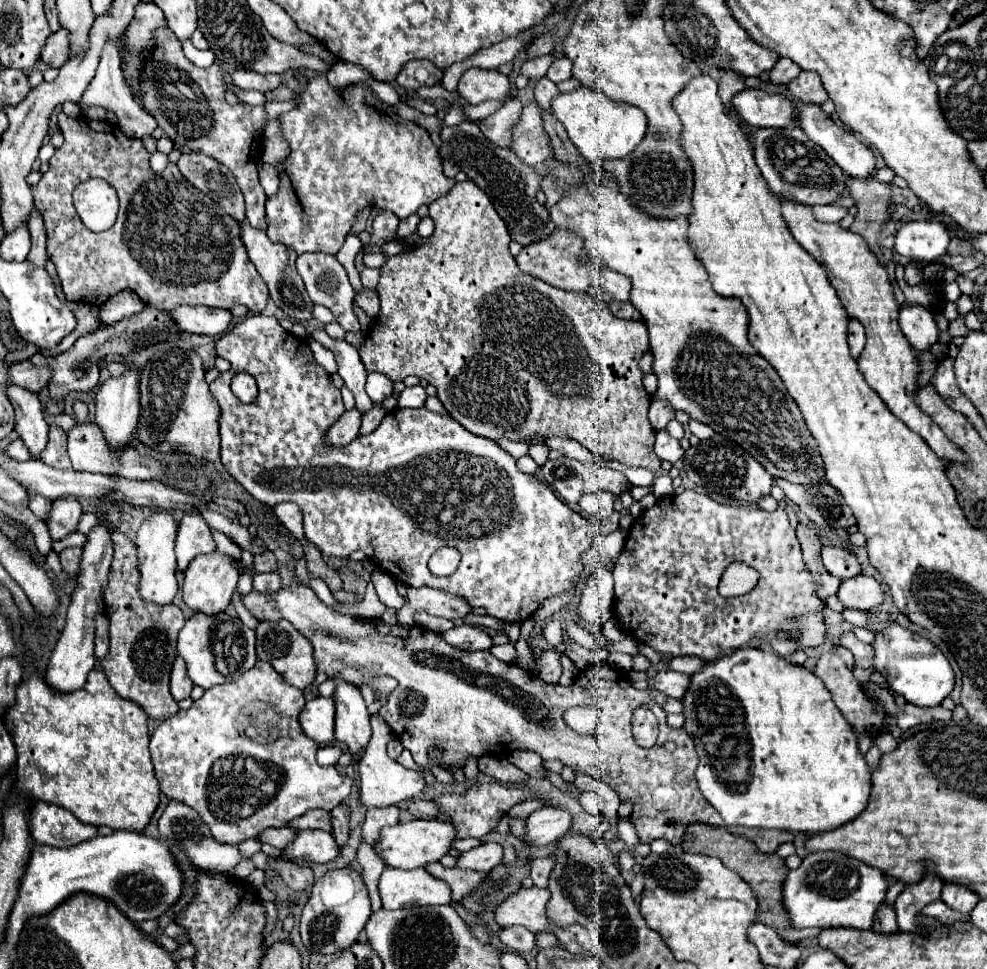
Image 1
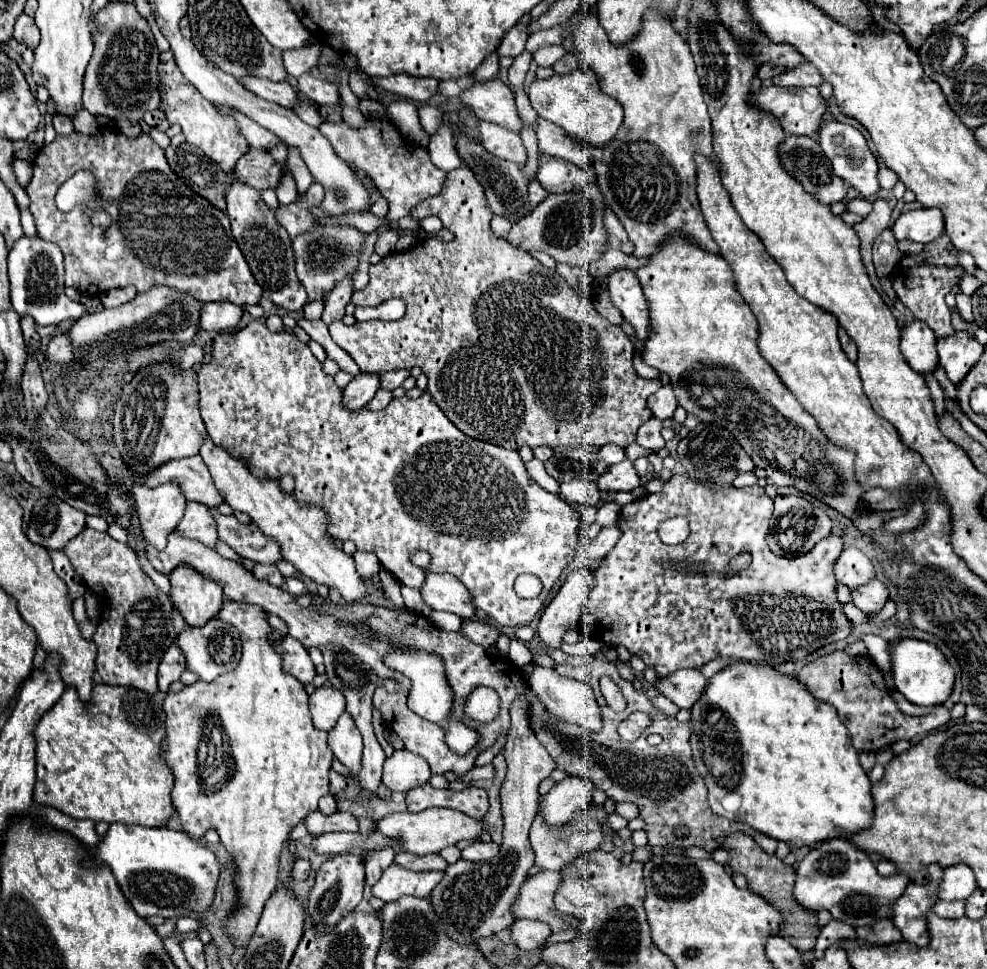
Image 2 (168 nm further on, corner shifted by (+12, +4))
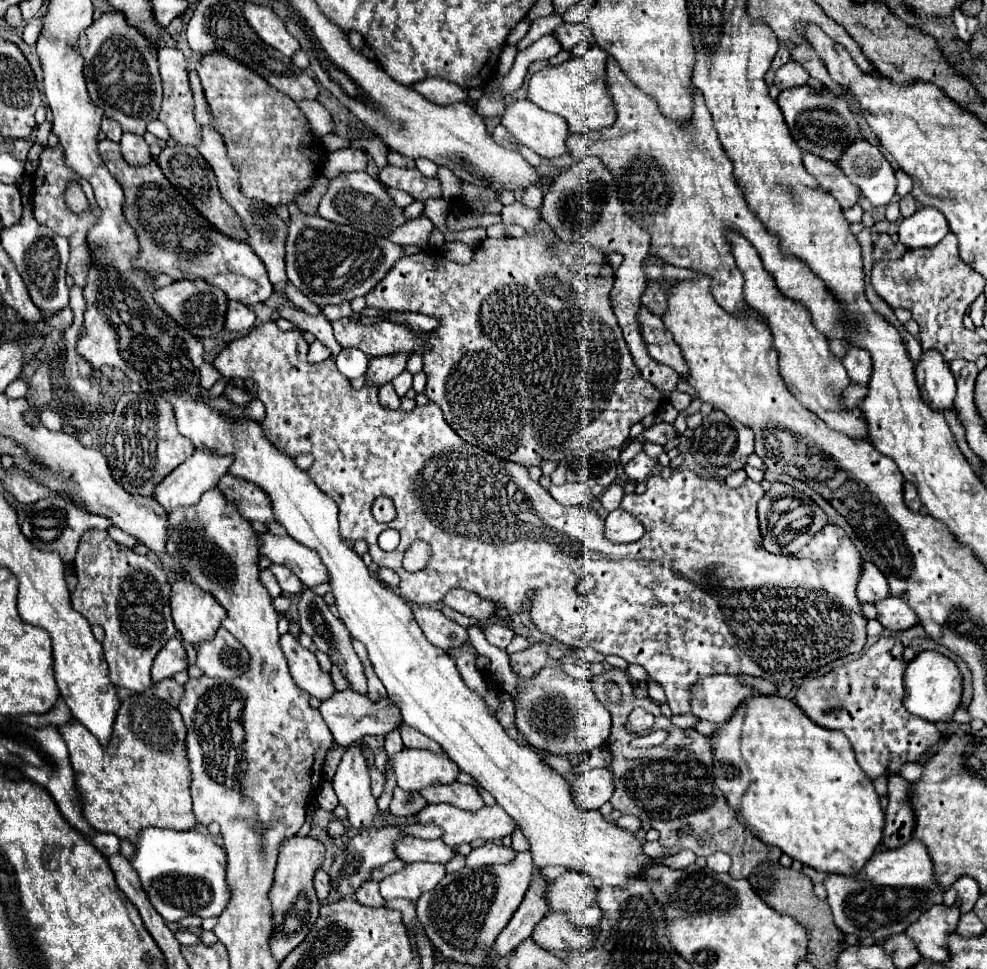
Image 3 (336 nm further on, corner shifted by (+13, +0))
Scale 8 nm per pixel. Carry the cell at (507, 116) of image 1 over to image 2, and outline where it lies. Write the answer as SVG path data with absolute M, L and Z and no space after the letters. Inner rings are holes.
M479 122L479 132L481 132L481 144L493 156L515 162L519 166L527 162L527 152L517 132L501 128L499 124L493 122Z

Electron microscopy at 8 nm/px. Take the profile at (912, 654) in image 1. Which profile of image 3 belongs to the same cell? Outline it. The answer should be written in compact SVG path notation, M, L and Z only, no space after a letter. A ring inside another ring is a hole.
M924 650L906 664L904 688L906 688L904 706L910 714L920 716L924 720L932 720L932 722L950 722L954 710L960 704L962 676L950 658L934 650Z

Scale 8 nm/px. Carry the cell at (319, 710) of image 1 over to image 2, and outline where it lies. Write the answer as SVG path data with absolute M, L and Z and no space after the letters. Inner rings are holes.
M317 688L309 696L309 708L313 714L313 724L319 730L333 730L339 716L345 712L345 696L337 688Z

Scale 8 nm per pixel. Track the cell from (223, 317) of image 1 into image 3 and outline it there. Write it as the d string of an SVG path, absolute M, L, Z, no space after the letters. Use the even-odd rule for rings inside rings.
M228 302L226 318L224 318L224 330L228 332L244 332L254 326L254 312L240 304L240 302Z

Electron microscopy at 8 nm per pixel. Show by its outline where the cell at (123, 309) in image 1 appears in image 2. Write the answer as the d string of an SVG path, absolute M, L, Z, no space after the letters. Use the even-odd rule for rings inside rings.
M21 236L9 250L9 280L11 280L11 304L19 316L33 316L37 324L59 324L65 318L81 318L87 314L85 306L65 296L63 288L63 256L57 244L41 240L39 236Z

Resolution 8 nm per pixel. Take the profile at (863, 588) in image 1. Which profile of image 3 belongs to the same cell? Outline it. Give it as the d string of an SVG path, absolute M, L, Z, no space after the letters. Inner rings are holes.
M888 596L876 602L876 610L878 610L880 624L888 630L906 630L918 624L916 614L908 608L908 604L904 604L904 600Z

